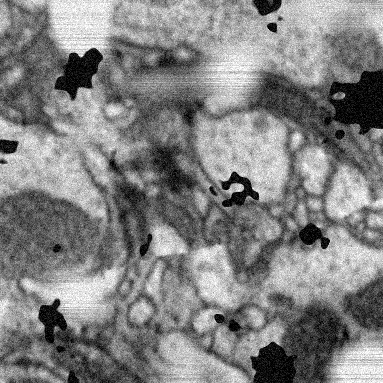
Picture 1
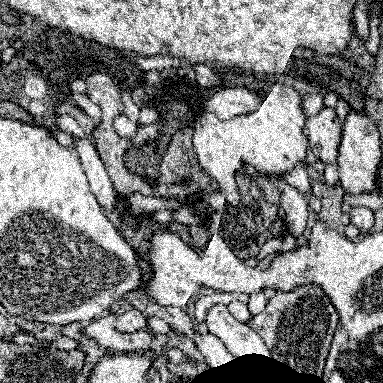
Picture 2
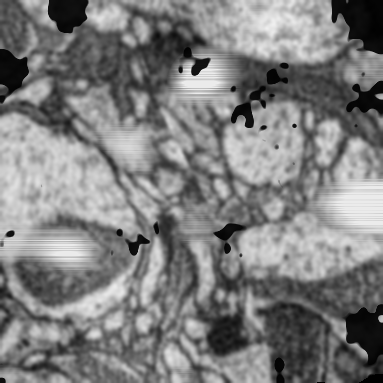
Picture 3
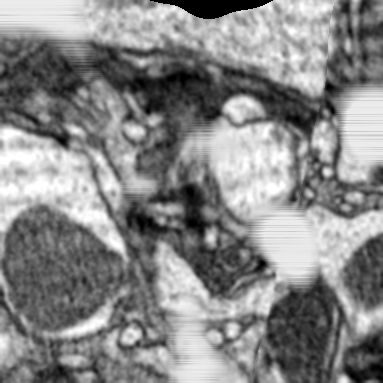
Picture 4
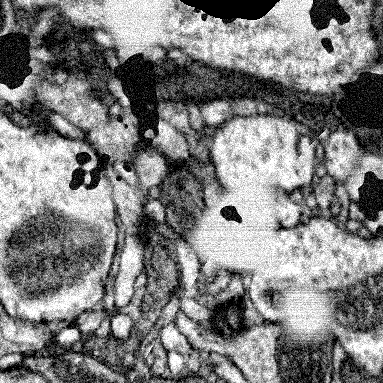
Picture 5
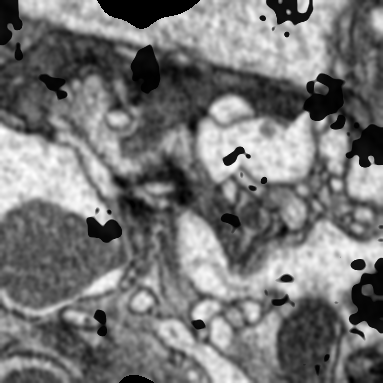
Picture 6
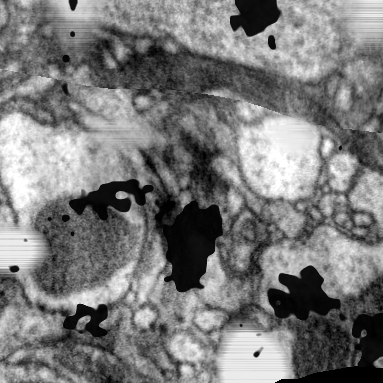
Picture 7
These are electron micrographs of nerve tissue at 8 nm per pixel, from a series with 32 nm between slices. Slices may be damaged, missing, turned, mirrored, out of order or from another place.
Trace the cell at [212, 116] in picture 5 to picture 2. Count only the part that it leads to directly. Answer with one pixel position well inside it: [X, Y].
[227, 104]

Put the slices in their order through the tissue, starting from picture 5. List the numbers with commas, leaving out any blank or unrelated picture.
5, 3, 7, 1, 6, 4, 2

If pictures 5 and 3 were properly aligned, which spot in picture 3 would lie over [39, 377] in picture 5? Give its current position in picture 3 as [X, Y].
[65, 375]

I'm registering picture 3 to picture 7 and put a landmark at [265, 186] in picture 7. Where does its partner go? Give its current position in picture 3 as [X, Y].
[251, 175]

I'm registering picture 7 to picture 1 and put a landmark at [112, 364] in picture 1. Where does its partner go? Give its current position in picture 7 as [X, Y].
[115, 363]

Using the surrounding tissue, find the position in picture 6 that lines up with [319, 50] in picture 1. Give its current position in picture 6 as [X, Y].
[322, 51]

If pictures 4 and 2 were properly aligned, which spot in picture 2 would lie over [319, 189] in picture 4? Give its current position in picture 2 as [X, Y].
[325, 199]

